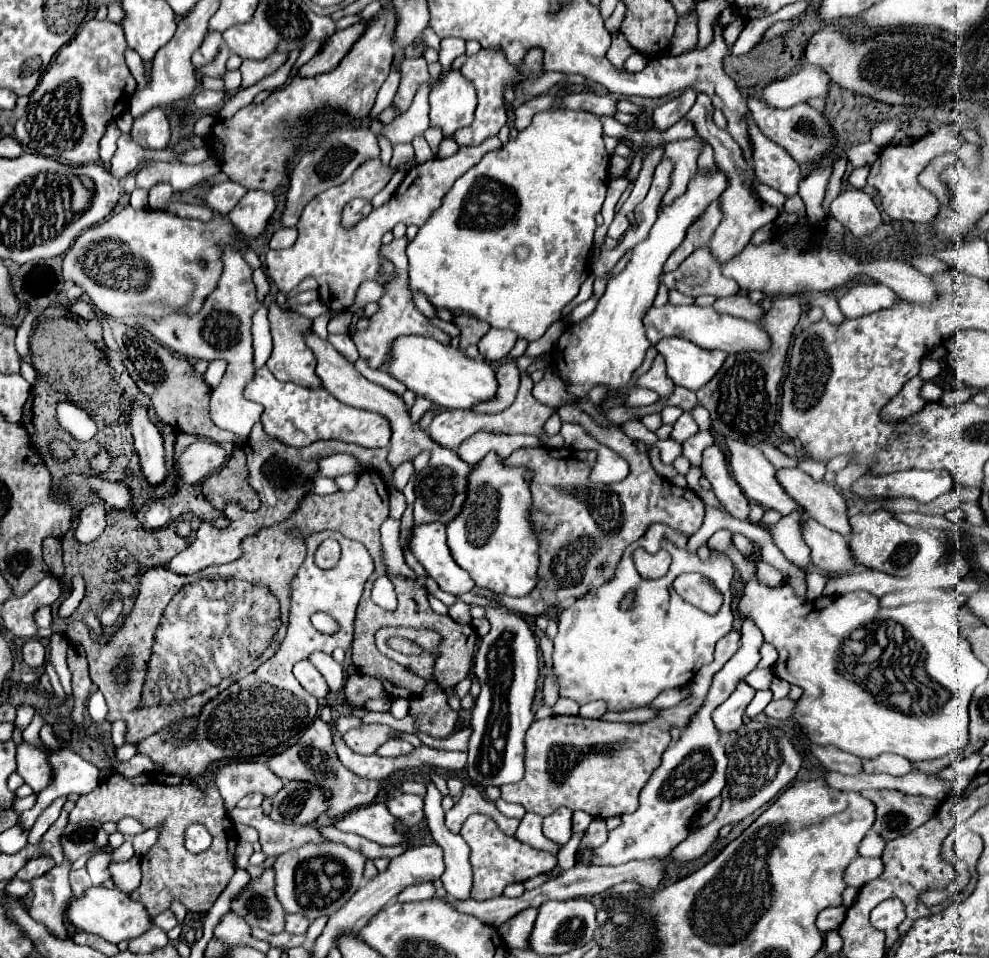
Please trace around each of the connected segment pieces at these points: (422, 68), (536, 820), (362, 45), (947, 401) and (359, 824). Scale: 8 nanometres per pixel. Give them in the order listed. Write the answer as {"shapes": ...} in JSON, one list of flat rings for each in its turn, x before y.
{"shapes":[[[404,59,402,79,400,79,398,93,394,97,394,105,400,111,406,111,412,105,412,99,414,99,414,93,418,91,418,87,422,83,426,83,428,79,430,79,430,75,428,75,424,59]],[[526,813,520,827,518,827,518,831,516,831,516,839,524,841,524,843,528,843,536,849,546,849,546,851,556,855,558,845,542,835,542,819,544,817,540,817,538,813]],[[386,3,378,15,366,25,362,37,352,45,340,65,318,77,300,79,294,77,290,85,274,91,266,101,258,105,248,105,240,109,228,121,216,121,210,131,210,145,224,143,222,171,236,183,248,189,274,191,278,187,288,187,284,169,292,155,292,147,302,141,302,117,318,111,320,107,332,107,346,111,352,119,370,113,376,93,386,81,394,57,394,31,396,31,396,7]],[[958,387,958,389,952,389,948,393,944,393,942,397,942,403,944,405,962,405,970,399,970,389,964,389,964,387]],[[370,803,366,807,358,807,336,819,332,823,336,829,346,833,356,833,380,845,398,845,406,841,408,833,396,825,396,817,392,817,384,803]]]}

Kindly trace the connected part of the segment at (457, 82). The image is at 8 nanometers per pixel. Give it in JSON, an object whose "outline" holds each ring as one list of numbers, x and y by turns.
{"outline":[[450,71,444,81,430,91,430,125,442,129,444,137,454,137,458,129,472,125,476,111,476,91,460,71]]}

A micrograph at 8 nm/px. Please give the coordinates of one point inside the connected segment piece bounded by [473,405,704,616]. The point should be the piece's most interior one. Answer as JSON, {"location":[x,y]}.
{"location":[586,527]}

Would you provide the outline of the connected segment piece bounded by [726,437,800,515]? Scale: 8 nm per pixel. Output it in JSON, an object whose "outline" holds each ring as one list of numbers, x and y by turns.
{"outline":[[726,439,726,445,728,445,728,451,730,451,730,469,732,469,732,475,736,479,736,483,742,487,744,495,748,495,750,501,756,501,758,505,764,505,766,509,776,509,780,511,782,515,788,515,790,511,798,509,800,505,796,505,782,489,782,485,776,481,774,473,774,465,762,455,762,451,756,447,756,445,750,445,746,441,738,441,738,439]]}

